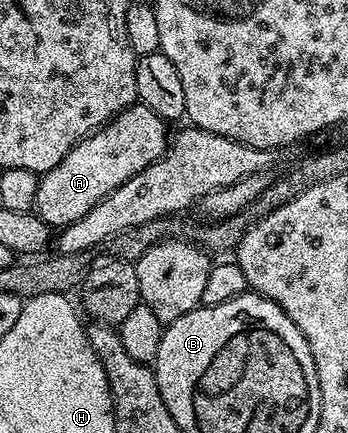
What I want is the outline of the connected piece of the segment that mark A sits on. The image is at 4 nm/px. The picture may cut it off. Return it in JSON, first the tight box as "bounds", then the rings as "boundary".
{"bounds":[34,103,170,227],"boundary":[[[137,103],[124,109],[101,129],[81,139],[58,167],[40,177],[34,212],[53,227],[74,224],[86,211],[106,199],[106,195],[126,183],[126,179],[164,154],[170,140],[168,129],[166,122],[150,111],[150,107]]]}

